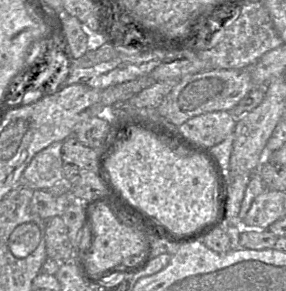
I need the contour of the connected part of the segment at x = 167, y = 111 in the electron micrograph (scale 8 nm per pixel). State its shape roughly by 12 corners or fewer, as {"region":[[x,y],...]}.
{"region":[[245,69],[184,76],[158,113],[170,127],[232,111],[254,88]]}

